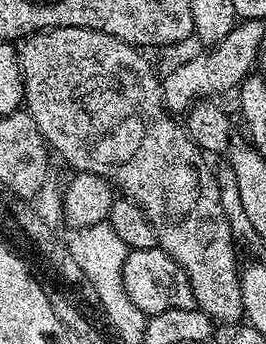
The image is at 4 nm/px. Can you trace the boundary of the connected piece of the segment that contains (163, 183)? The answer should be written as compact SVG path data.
M55 26L50 30L36 31L24 39L19 46L19 61L21 63L21 81L25 83L23 95L24 109L29 111L33 123L39 128L39 132L45 137L46 143L51 147L52 153L57 154L69 166L74 166L74 171L82 174L97 174L101 178L109 179L110 183L118 191L121 190L126 199L141 207L141 211L147 216L151 228L157 237L157 246L164 250L185 269L187 280L191 284L191 292L196 309L203 311L214 323L242 321L245 309L243 308L243 296L241 295L241 276L239 273L239 261L233 251L233 230L229 227L229 218L225 215L225 206L221 203L221 190L217 187L217 178L209 167L209 162L204 158L202 147L198 146L189 137L189 131L184 125L176 122L174 115L165 109L165 100L161 96L161 82L153 75L153 66L144 58L142 51L135 46L128 46L123 40L115 36L103 33L102 30L91 28L79 28L78 26Z

